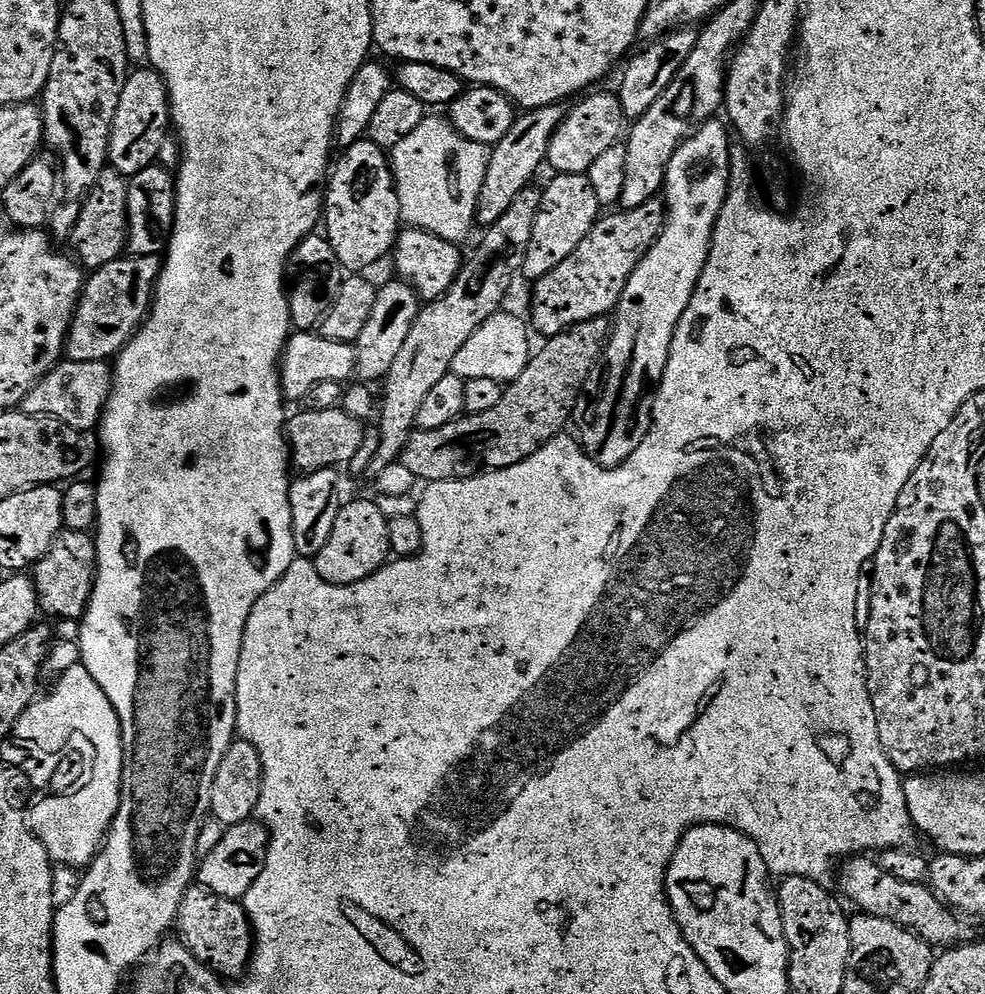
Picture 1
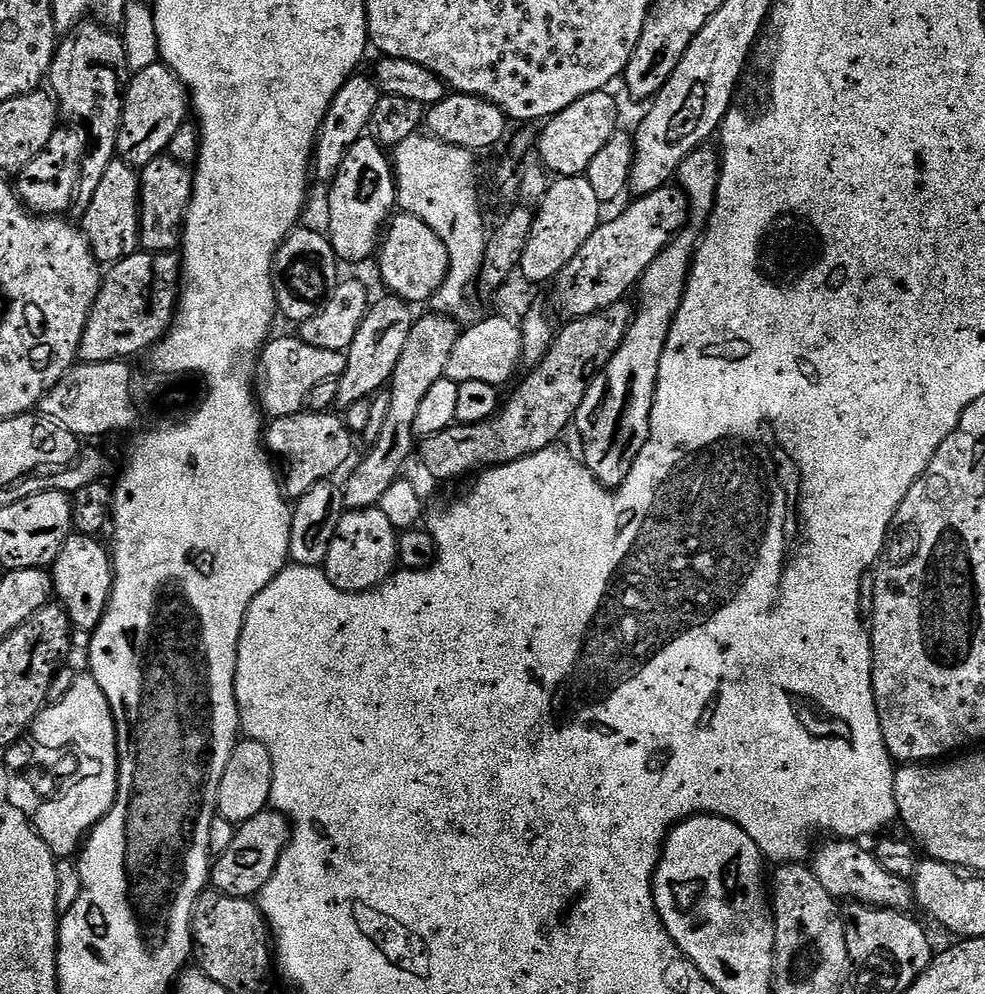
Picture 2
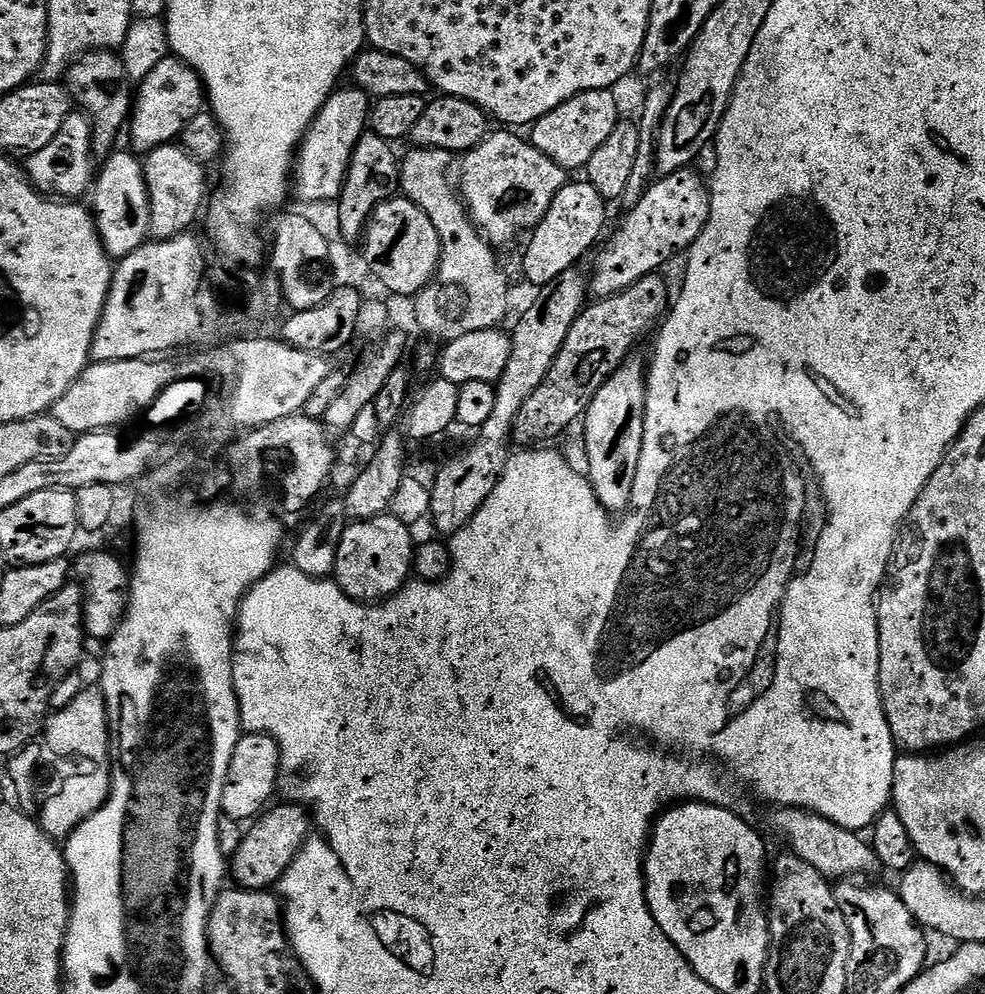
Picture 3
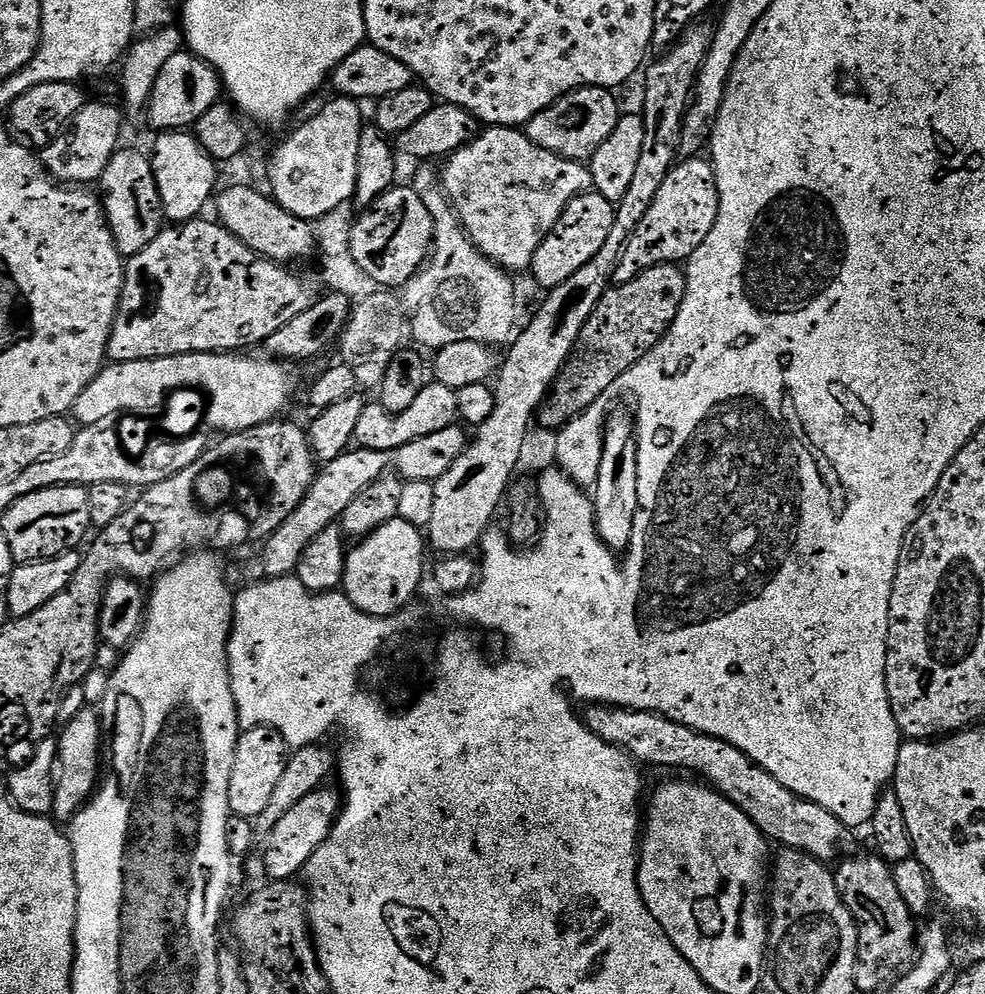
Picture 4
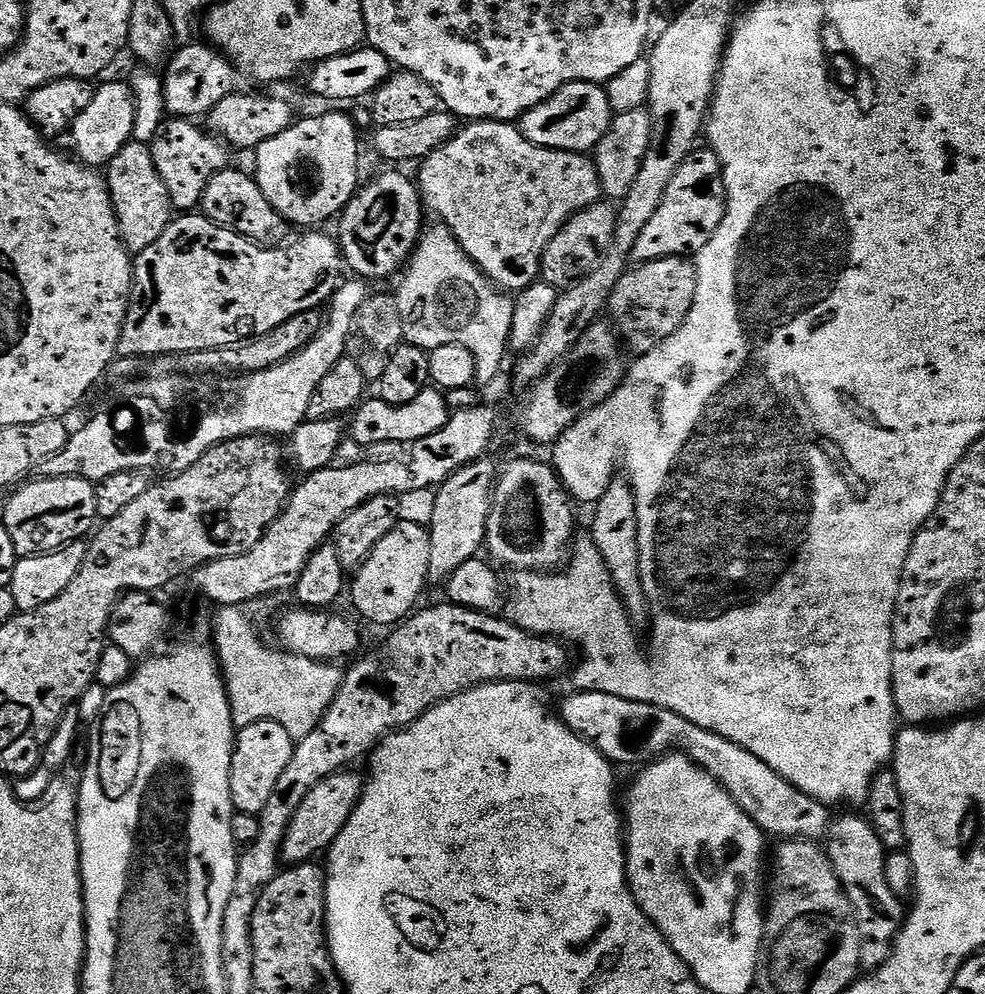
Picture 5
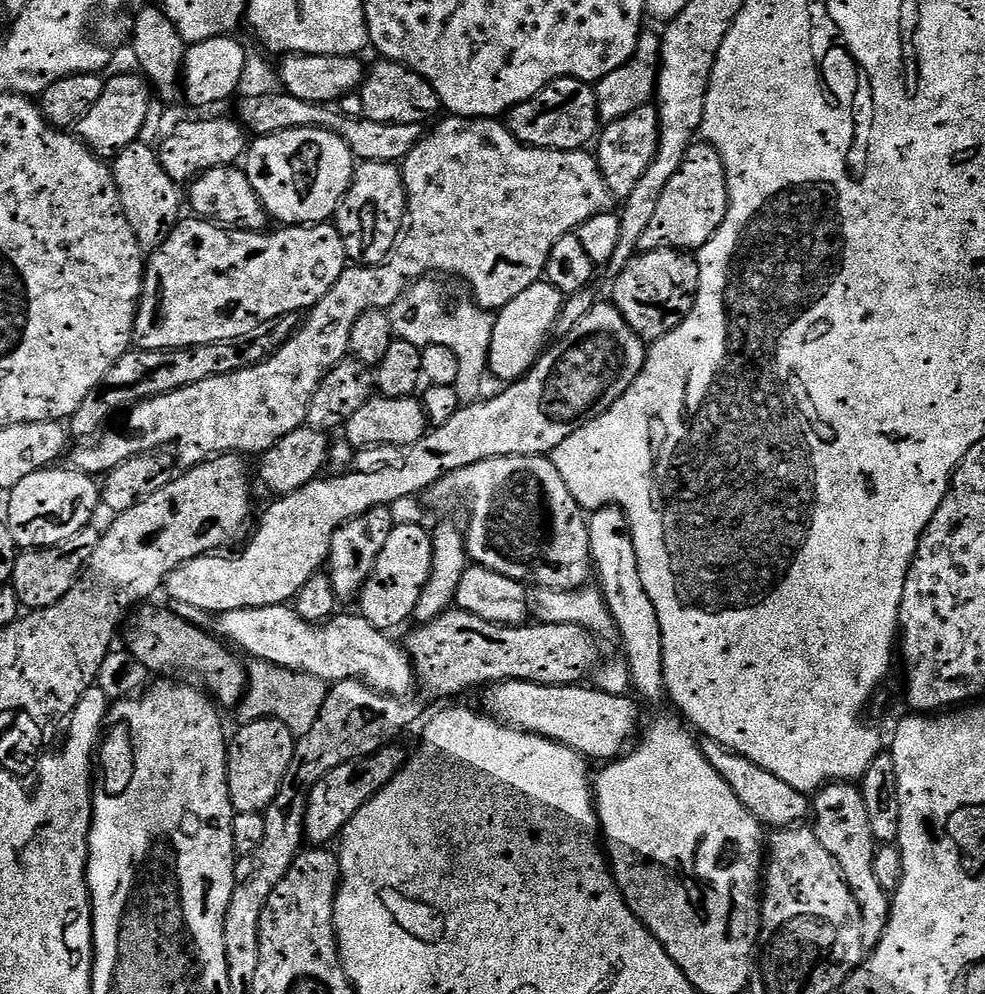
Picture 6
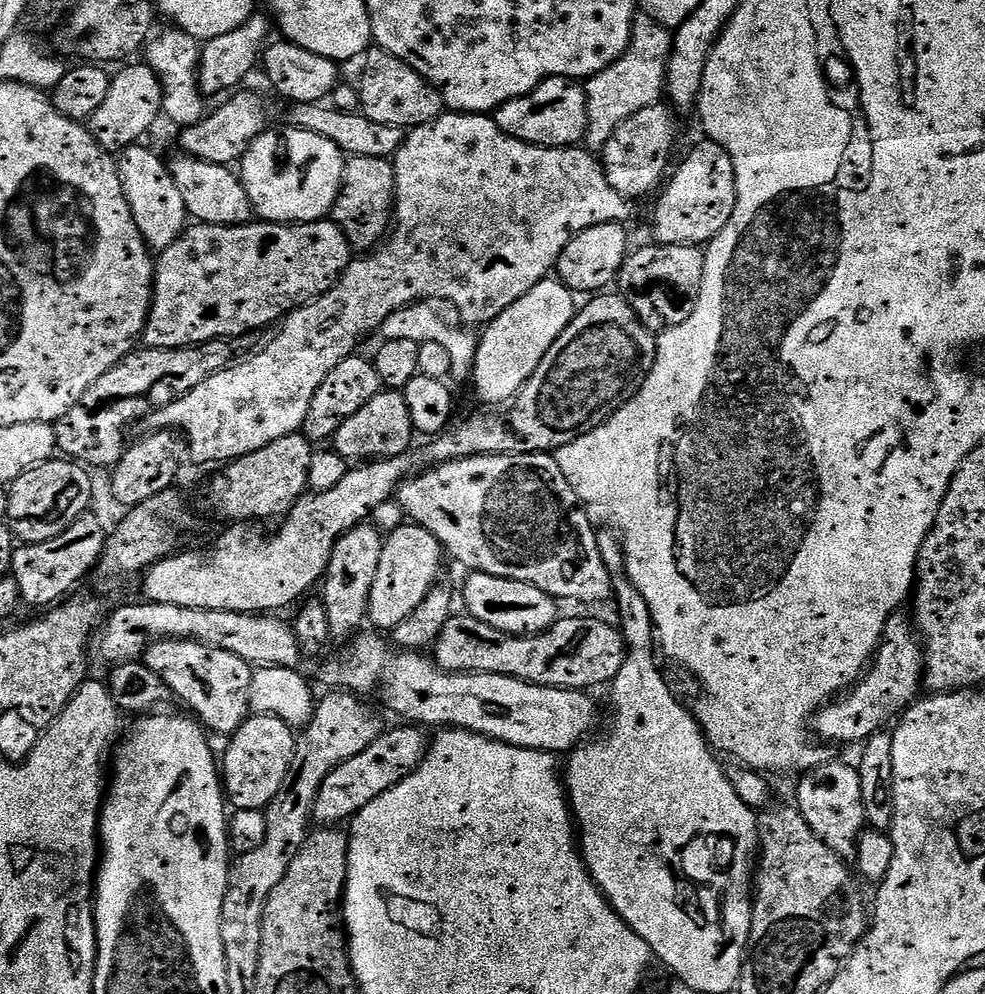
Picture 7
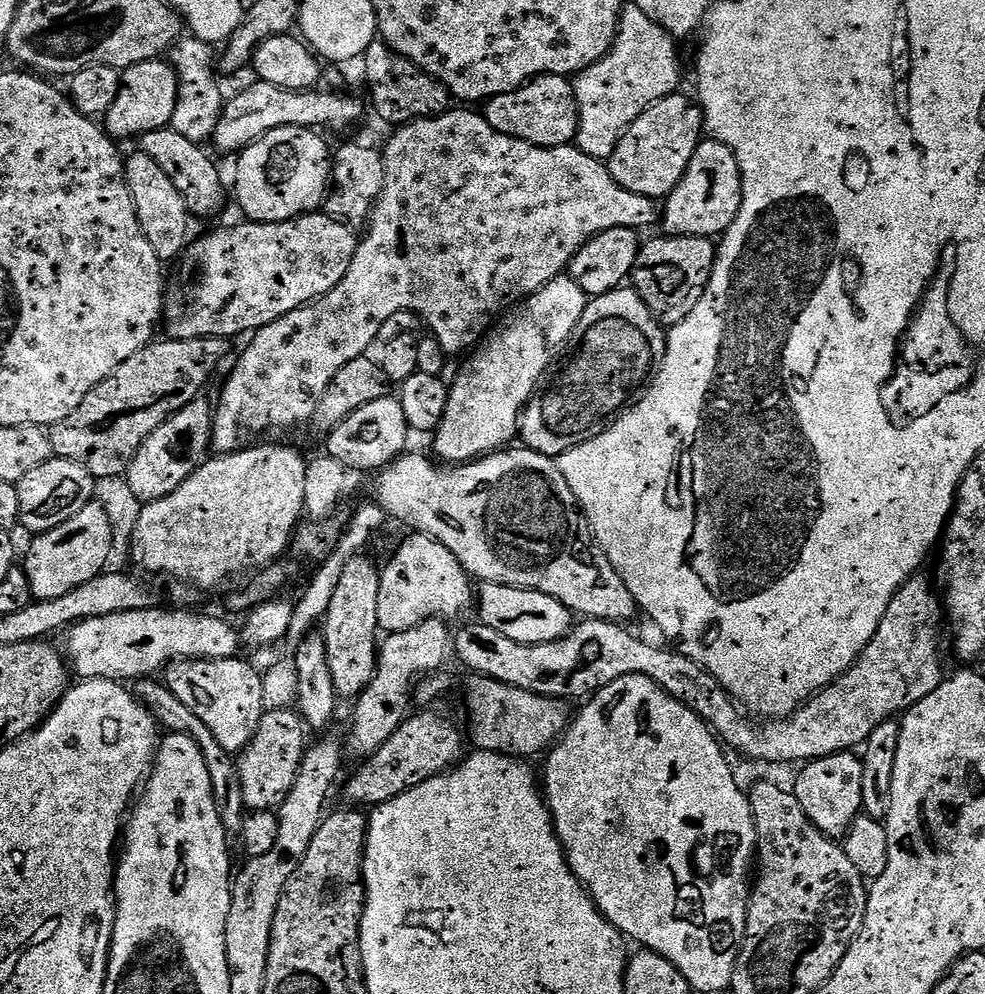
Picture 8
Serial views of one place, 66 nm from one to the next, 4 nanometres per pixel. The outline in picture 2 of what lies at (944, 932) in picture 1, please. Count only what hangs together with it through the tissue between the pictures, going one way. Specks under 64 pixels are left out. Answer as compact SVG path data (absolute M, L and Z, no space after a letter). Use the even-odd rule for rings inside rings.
M828 838L824 845L817 847L810 867L816 873L818 882L826 886L830 895L837 901L852 901L858 904L870 904L873 908L893 908L896 912L908 912L913 907L912 885L905 877L890 874L878 862L875 851L863 848L863 843L854 840Z

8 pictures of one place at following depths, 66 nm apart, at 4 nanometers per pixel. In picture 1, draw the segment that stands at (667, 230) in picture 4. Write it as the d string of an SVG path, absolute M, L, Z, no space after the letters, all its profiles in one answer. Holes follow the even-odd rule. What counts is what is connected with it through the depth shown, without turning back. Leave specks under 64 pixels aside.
M660 198L642 202L642 206L612 210L601 215L590 234L578 242L578 250L574 250L566 262L558 262L550 274L535 281L531 327L535 331L537 328L541 337L551 338L582 322L615 313L626 290L626 282L630 282L630 274L634 274L638 262L642 262L652 243L660 237L665 217L666 205Z

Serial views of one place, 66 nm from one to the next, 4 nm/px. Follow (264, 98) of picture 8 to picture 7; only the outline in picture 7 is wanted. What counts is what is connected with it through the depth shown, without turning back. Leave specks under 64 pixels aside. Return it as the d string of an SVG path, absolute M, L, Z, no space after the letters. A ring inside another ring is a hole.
M244 91L229 95L221 108L216 108L213 112L211 109L199 124L183 129L179 133L179 151L183 155L193 156L196 160L205 160L211 164L232 166L243 160L248 147L269 127L268 108L264 105L263 98L256 92Z

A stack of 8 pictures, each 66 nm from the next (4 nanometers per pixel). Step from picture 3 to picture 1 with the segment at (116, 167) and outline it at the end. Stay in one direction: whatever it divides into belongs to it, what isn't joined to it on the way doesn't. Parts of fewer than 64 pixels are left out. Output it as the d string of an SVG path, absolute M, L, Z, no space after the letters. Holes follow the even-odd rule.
M111 166L104 168L102 174L98 174L98 182L94 182L94 190L90 190L80 205L70 245L81 268L95 270L125 255L128 247L128 181L129 177Z

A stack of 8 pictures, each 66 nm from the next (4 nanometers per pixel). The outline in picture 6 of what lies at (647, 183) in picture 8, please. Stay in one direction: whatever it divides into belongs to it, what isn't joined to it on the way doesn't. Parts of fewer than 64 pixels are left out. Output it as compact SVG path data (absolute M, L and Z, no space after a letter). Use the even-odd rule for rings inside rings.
M643 104L638 110L626 114L626 118L607 121L594 144L594 155L602 178L617 201L623 202L634 191L634 186L642 179L642 174L654 162L658 150L660 123L656 108L652 104Z

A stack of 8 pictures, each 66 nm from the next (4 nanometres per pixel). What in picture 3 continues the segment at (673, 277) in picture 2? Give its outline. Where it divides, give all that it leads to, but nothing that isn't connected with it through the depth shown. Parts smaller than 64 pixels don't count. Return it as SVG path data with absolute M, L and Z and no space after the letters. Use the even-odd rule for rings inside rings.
M633 354L624 365L610 377L594 394L587 412L582 417L584 424L584 452L588 455L586 475L601 506L610 514L629 511L634 494L634 478L638 474L638 462L642 458L644 441L644 411L648 401L646 364Z

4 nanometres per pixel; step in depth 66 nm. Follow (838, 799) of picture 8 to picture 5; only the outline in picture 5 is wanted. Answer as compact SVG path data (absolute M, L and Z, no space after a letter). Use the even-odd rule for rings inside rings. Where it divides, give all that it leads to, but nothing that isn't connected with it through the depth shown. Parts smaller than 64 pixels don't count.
M848 810L845 816L831 821L826 837L828 860L834 866L834 874L850 898L850 906L856 912L856 925L860 931L860 966L864 970L875 970L883 966L892 954L892 945L906 919L906 908L901 897L890 890L886 882L886 862L888 852L878 842L874 826L867 815L855 816L855 811Z

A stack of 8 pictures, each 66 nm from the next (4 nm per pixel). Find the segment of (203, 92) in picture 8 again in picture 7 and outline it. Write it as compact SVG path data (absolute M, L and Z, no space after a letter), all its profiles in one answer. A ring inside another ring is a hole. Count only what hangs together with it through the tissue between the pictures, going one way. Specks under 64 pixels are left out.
M164 26L149 39L142 49L143 63L148 65L162 86L162 116L166 121L177 124L177 129L193 127L206 115L206 97L200 90L200 50L201 41L190 38L178 27Z

